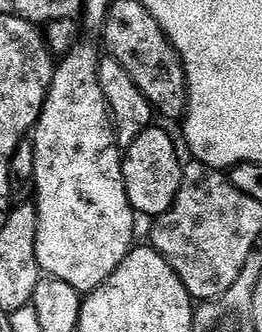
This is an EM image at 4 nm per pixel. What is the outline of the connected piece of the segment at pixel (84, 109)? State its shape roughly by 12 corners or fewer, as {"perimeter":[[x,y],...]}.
{"perimeter":[[100,49],[32,130],[36,259],[96,291],[136,245]]}

